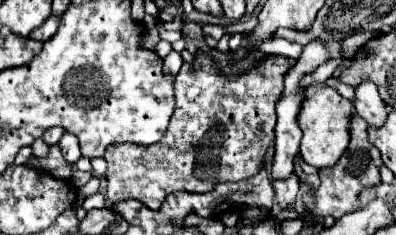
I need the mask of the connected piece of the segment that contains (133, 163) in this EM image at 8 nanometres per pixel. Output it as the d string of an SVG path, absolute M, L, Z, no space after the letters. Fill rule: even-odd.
M197 50L193 64L183 64L175 78L175 112L171 124L161 142L153 146L121 143L109 146L105 152L107 160L107 198L113 204L125 200L139 200L147 208L159 210L161 200L171 192L211 192L217 184L239 182L259 174L265 166L265 154L275 140L275 102L281 96L281 82L291 66L287 56L267 56L253 68L239 74L225 74L215 58L205 50Z

